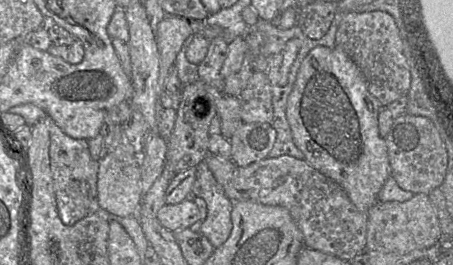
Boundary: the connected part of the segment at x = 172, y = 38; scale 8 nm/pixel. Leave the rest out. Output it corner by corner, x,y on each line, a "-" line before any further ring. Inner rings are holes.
169,16
163,19
157,27
156,42
160,56
159,65
159,97
165,89
165,81
176,56
182,49
185,40
193,35
189,19
180,16

